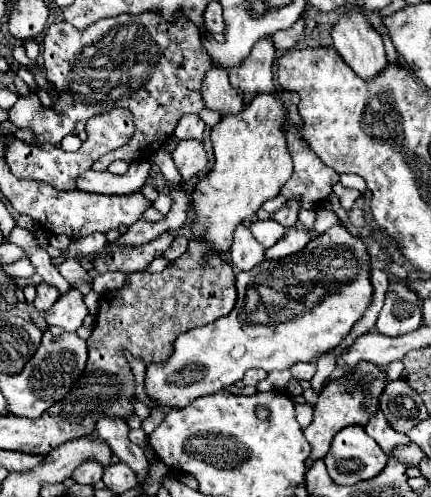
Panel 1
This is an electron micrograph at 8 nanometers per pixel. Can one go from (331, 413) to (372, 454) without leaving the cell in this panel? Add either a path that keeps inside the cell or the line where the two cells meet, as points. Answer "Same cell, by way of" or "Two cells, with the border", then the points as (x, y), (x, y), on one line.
Two cells, with the border (323, 460), (329, 452), (333, 437), (340, 433), (341, 429), (353, 425), (364, 426)

